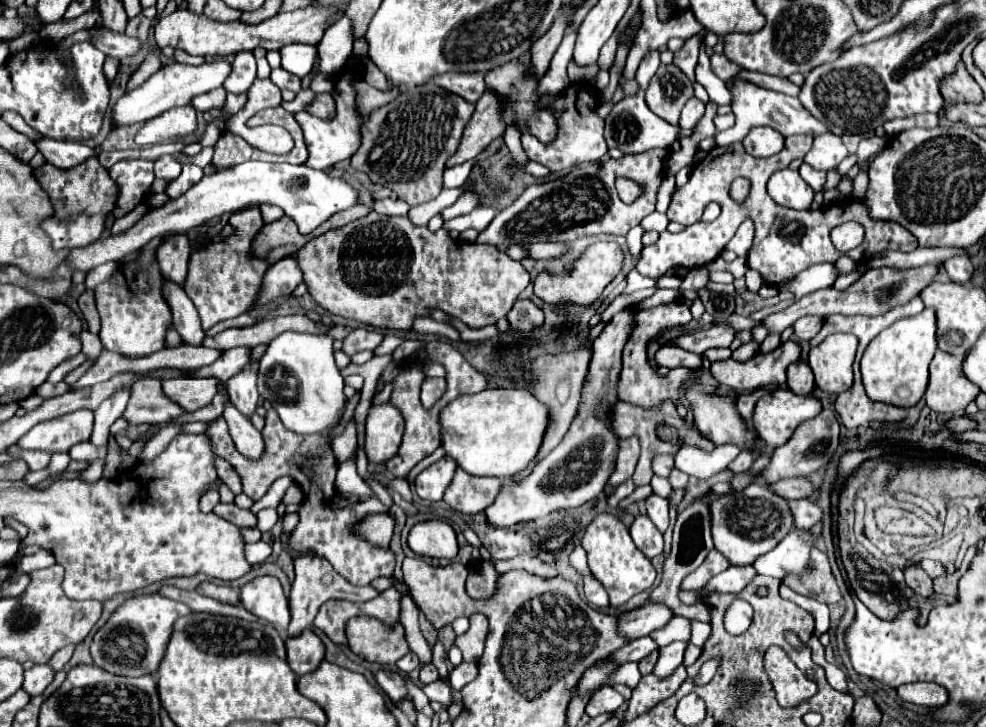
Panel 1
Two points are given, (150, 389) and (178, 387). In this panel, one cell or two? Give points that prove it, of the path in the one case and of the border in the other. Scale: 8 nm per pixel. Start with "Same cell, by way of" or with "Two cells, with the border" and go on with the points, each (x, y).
Two cells, with the border (162, 383), (163, 392), (171, 400), (173, 400), (173, 402), (180, 404), (181, 408), (183, 408), (183, 410), (186, 410), (188, 413)

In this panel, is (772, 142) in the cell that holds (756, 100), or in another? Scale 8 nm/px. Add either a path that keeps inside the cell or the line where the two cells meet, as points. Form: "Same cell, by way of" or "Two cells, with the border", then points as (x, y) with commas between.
Two cells, with the border (742, 143), (745, 136), (751, 131), (751, 128), (759, 126), (770, 126), (786, 137)

